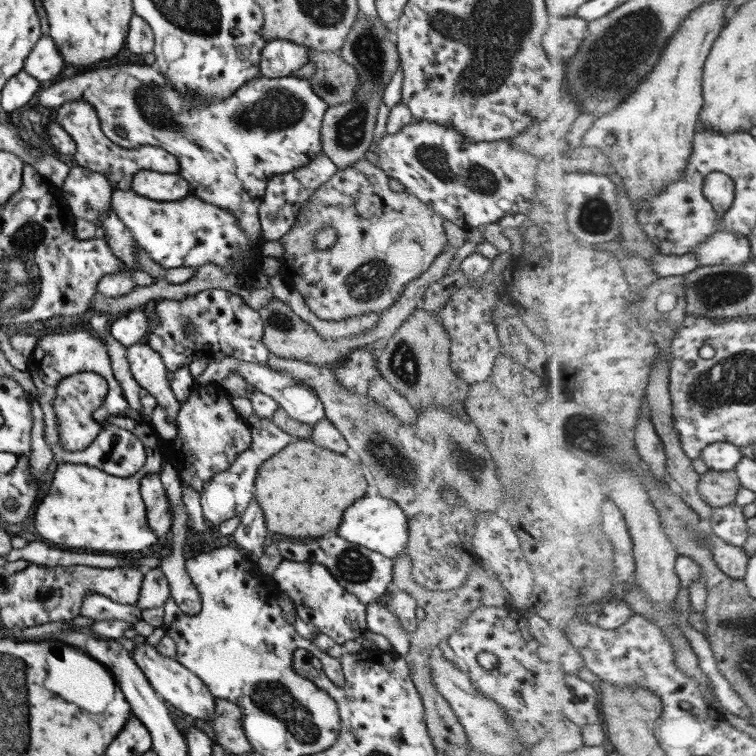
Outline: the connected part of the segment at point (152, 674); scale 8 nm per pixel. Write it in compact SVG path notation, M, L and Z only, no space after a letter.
M146 642L141 644L128 645L131 652L133 662L139 667L139 670L143 672L147 682L151 685L151 688L161 697L165 702L169 702L171 706L174 706L197 720L198 725L201 722L207 724L209 719L213 718L213 709L215 709L215 698L211 696L207 686L205 686L192 672L189 672L184 666L181 666L179 662L175 661L173 657L166 657L157 653L157 649L154 646L149 646Z

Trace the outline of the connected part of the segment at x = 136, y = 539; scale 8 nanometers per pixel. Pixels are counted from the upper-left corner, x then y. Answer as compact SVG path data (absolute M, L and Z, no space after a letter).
M107 416L105 423L119 426L139 438L144 446L145 460L135 474L127 478L105 474L93 466L79 463L58 464L45 494L37 500L32 526L44 541L85 548L93 552L135 552L152 547L157 538L146 526L146 512L139 495L139 481L145 473L157 473L163 465L159 451L161 438L151 424L144 419L134 420L127 416Z

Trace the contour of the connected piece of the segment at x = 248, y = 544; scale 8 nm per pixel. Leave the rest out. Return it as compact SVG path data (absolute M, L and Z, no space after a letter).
M251 502L239 516L239 521L239 525L230 535L231 545L240 551L260 554L267 538L267 530L259 506Z

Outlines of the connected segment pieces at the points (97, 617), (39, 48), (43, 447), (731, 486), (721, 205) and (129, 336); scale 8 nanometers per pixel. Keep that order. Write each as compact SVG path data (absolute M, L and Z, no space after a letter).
M91 590L81 600L79 615L89 617L95 621L123 620L135 623L140 619L140 608L129 604L119 604L101 596L93 594Z
M47 35L37 40L30 54L27 54L22 69L39 83L43 81L55 83L64 64L51 37Z
M36 399L29 401L31 412L29 473L30 476L39 480L48 464L53 460L53 454L49 446L43 440L43 415Z
M708 469L700 479L701 497L713 508L736 503L742 482L736 470L716 471Z
M711 172L703 182L703 196L713 204L721 217L730 209L734 199L734 181L723 172Z
M133 309L111 317L108 323L108 332L111 335L111 341L117 341L124 347L135 343L146 342L147 336L147 318L141 309Z

